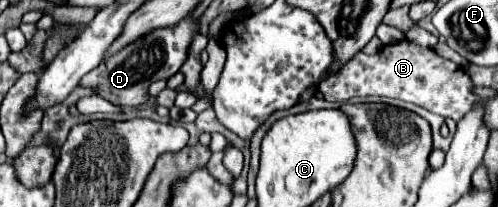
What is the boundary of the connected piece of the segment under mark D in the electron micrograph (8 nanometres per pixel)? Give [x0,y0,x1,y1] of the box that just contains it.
[79,20,197,106]

